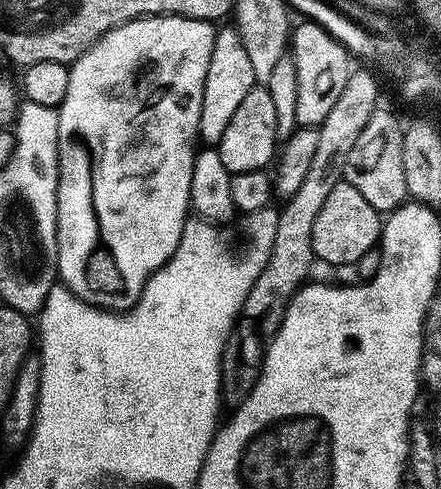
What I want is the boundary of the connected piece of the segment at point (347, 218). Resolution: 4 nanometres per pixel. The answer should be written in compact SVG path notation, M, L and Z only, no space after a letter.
M340 180L333 192L329 192L321 212L317 212L317 220L313 220L313 252L316 259L331 266L354 267L365 252L380 245L383 223L380 211L375 210L373 204L369 204L369 200L353 188L353 184Z

